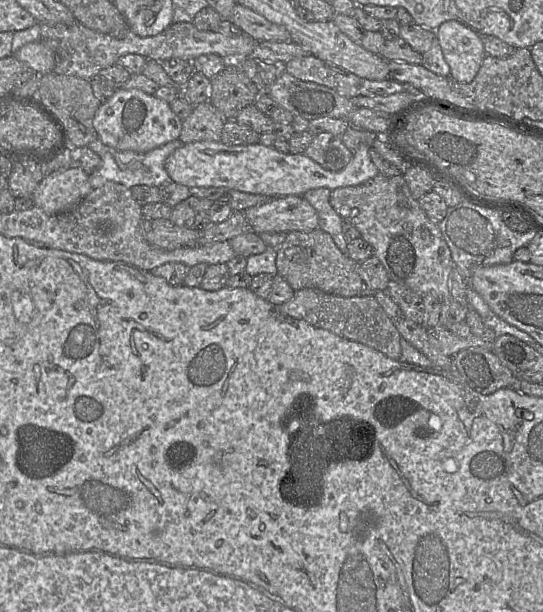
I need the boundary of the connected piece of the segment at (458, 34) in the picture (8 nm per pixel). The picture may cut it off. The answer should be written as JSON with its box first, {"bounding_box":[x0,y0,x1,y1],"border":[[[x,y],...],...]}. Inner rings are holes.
{"bounding_box":[435,20,486,84],"border":[[[457,20],[442,23],[435,32],[450,67],[450,78],[464,84],[472,82],[486,56],[482,36]]]}

